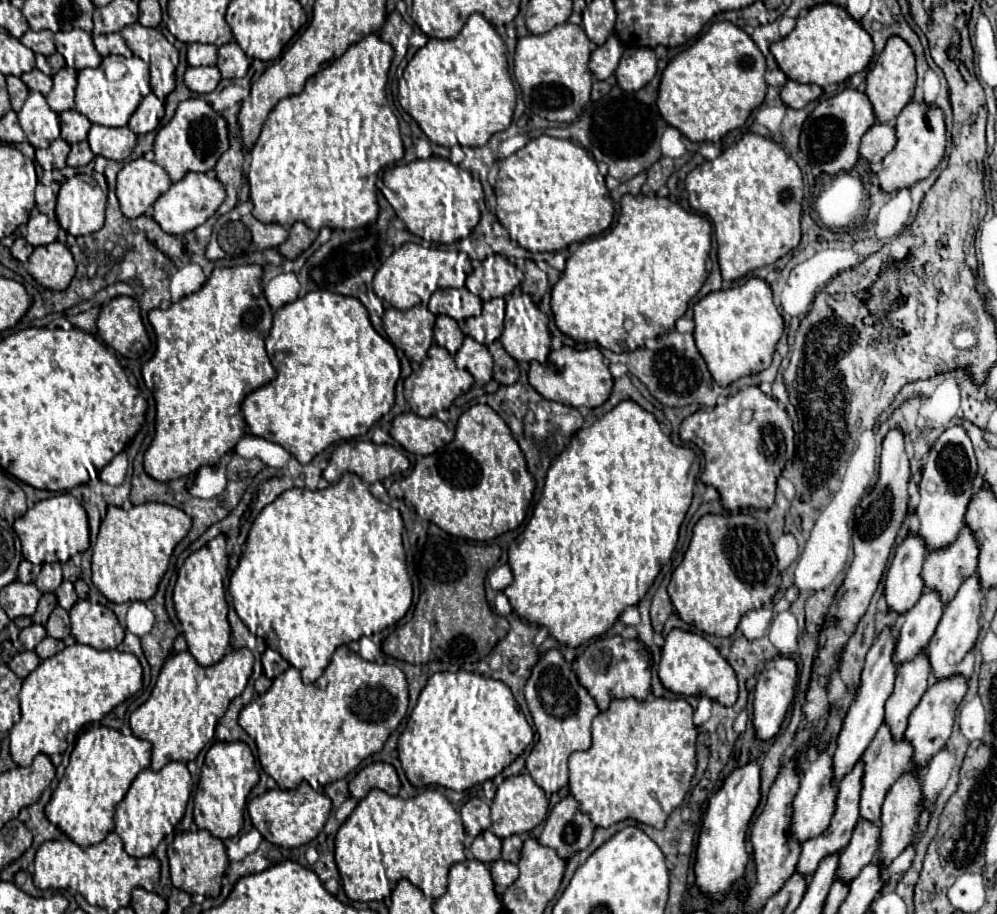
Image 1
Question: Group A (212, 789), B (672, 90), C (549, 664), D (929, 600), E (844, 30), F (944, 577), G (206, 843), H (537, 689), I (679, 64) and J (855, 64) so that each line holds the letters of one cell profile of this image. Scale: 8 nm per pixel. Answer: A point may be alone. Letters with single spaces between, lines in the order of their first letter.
A
B I
C H
D
E J
F
G

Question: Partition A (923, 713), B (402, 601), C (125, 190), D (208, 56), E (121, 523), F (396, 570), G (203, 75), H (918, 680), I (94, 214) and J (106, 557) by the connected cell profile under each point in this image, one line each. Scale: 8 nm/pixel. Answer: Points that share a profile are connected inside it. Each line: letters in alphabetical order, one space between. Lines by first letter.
A
B F
C
D
E J
G
H
I

